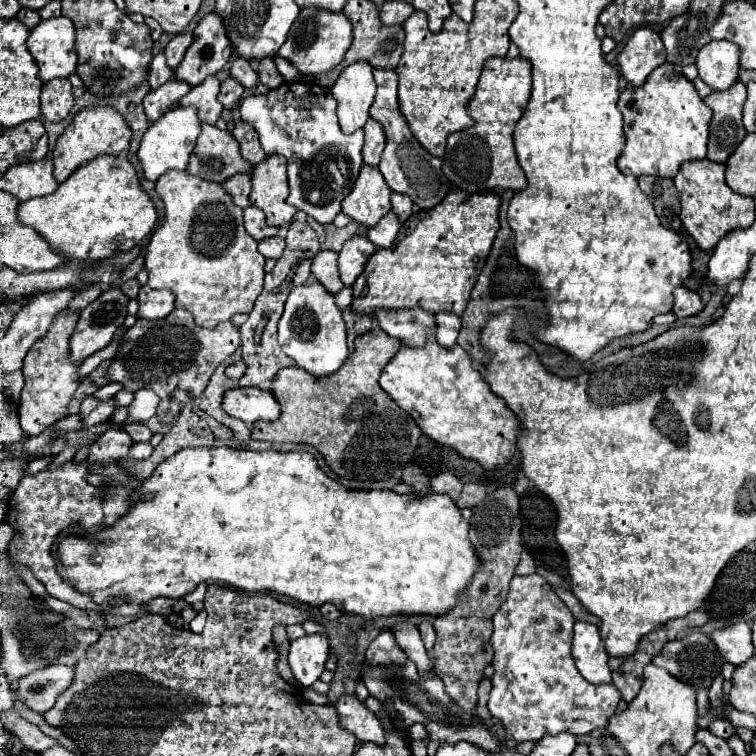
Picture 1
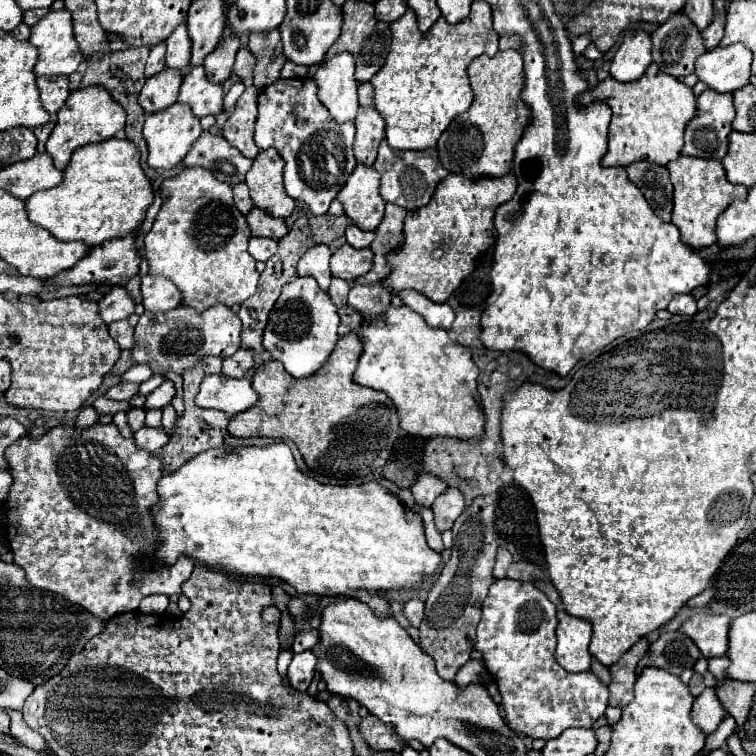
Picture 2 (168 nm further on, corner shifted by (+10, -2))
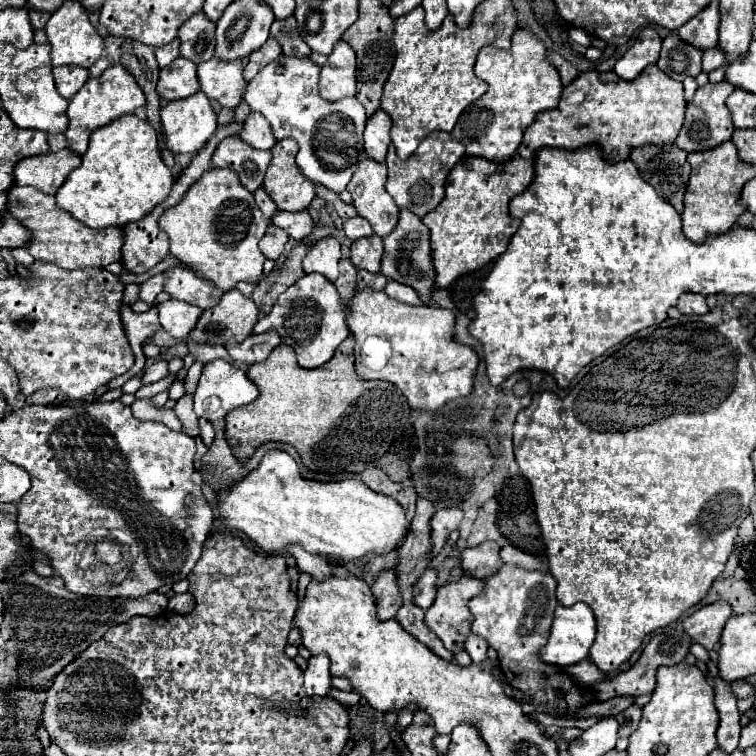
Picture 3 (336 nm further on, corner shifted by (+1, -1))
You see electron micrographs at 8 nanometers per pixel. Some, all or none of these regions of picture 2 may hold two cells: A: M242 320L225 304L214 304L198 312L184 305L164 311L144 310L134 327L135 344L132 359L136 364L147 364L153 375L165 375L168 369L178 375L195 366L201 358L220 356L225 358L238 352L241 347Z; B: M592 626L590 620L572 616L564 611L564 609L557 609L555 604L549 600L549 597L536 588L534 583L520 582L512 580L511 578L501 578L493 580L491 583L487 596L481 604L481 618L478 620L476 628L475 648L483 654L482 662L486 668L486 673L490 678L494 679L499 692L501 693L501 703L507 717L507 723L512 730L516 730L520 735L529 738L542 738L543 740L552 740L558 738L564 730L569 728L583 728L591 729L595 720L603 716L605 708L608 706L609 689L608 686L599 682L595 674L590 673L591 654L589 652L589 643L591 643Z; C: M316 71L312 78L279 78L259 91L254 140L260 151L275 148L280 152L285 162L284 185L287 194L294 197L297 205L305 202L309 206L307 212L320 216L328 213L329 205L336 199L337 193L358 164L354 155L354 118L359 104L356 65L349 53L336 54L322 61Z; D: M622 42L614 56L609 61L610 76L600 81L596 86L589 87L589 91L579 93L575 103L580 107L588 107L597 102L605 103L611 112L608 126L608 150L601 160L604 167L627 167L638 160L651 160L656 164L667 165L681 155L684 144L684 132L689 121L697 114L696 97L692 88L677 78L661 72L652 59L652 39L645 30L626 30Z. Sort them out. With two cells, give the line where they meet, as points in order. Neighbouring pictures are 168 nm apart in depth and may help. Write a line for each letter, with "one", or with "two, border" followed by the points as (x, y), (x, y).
A: one
B: two, border (558, 609), (555, 613), (557, 622), (555, 626), (553, 658), (566, 671), (588, 672)
C: two, border (312, 78), (315, 83), (317, 99), (328, 112), (336, 120), (353, 121)
D: two, border (652, 63), (637, 79), (631, 81), (619, 81), (610, 76)

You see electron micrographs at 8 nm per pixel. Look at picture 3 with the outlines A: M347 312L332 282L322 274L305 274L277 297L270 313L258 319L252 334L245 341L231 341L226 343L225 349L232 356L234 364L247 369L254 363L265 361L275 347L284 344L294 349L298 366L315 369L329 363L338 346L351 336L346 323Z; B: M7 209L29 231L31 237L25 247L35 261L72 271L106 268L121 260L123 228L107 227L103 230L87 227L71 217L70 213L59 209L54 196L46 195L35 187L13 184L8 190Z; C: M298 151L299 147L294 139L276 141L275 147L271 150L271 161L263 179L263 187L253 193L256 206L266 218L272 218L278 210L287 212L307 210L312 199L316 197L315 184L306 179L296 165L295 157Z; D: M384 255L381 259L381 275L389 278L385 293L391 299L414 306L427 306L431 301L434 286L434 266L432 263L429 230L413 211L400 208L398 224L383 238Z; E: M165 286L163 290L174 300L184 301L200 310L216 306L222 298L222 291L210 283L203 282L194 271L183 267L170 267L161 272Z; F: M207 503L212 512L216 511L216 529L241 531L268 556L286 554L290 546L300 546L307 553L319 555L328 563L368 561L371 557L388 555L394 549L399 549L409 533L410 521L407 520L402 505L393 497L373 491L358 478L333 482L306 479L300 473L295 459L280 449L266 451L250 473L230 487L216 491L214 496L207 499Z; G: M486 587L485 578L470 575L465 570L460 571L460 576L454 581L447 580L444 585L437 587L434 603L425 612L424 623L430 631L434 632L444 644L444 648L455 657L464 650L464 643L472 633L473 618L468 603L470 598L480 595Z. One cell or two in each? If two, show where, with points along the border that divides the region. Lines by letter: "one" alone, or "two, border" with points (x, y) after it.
A: two, border (252, 334), (273, 330), (281, 343)
B: one
C: two, border (263, 187), (263, 190), (279, 209)
D: two, border (389, 279), (392, 278), (409, 284), (428, 303)
E: one
F: one
G: one

